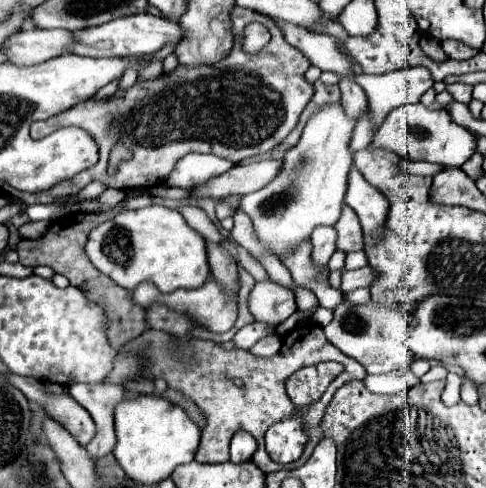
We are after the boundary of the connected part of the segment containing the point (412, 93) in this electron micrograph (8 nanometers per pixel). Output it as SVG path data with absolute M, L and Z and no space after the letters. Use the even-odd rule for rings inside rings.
M406 67L384 75L356 75L354 81L366 91L370 101L370 121L374 131L384 117L404 103L418 103L434 81L426 67Z

